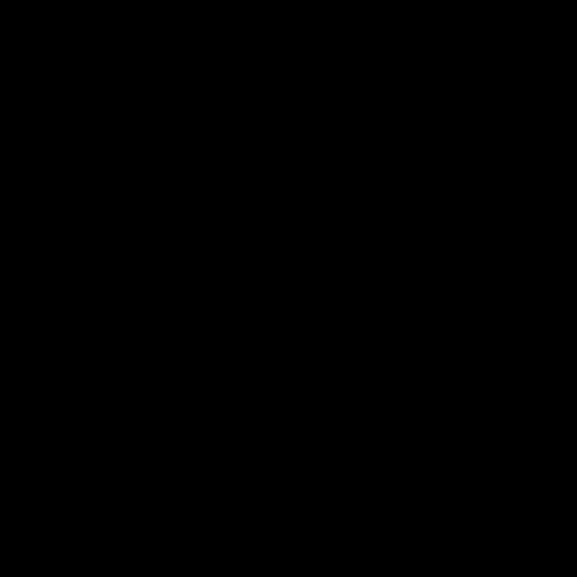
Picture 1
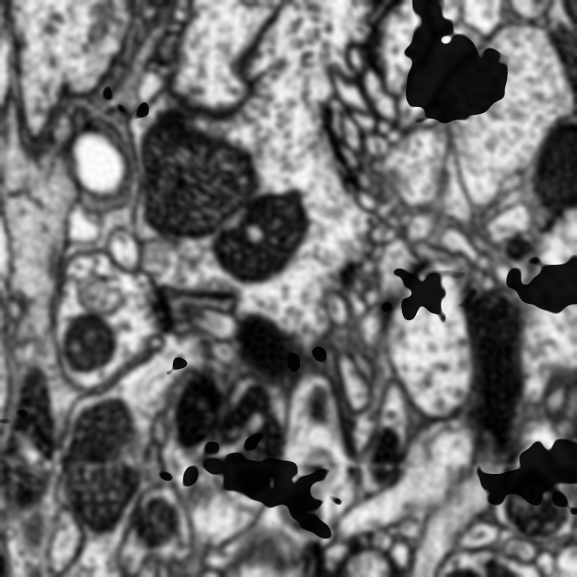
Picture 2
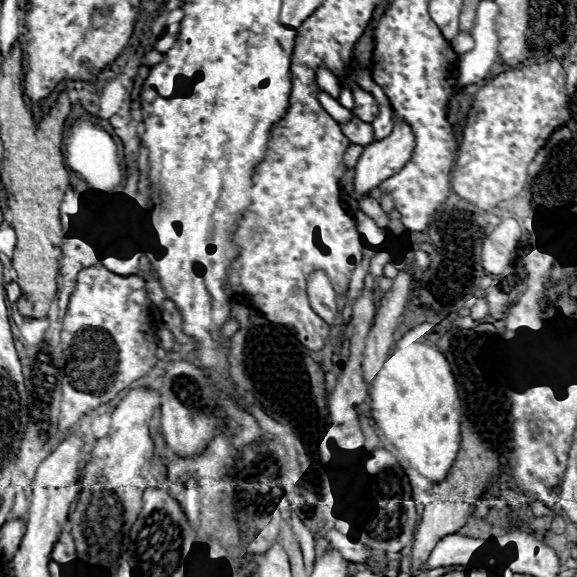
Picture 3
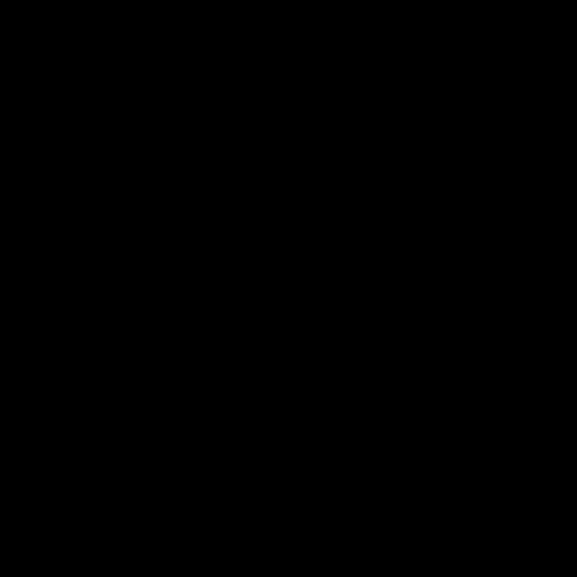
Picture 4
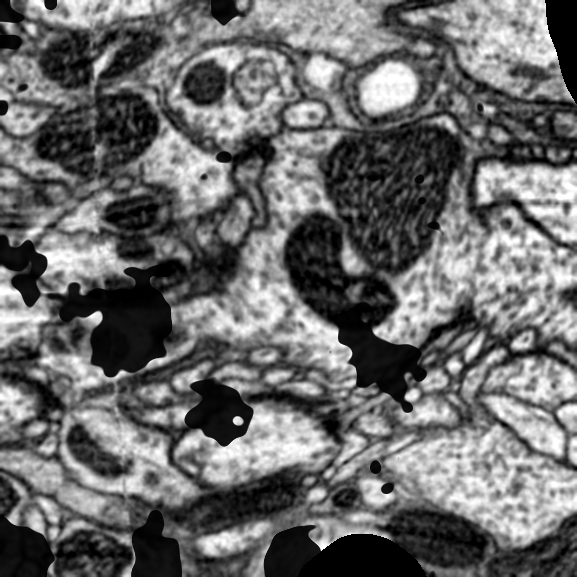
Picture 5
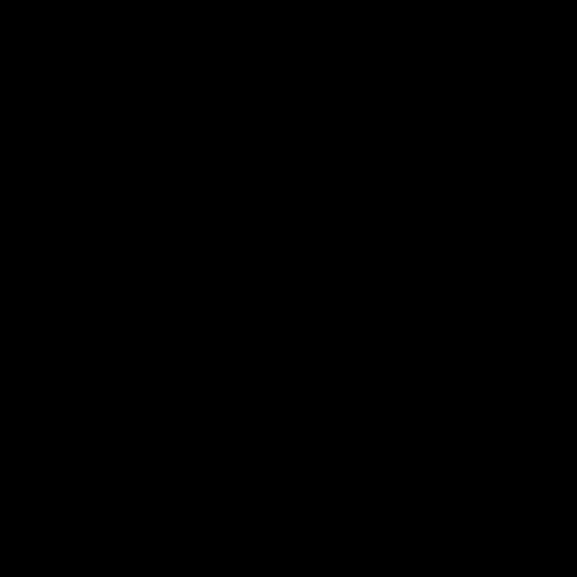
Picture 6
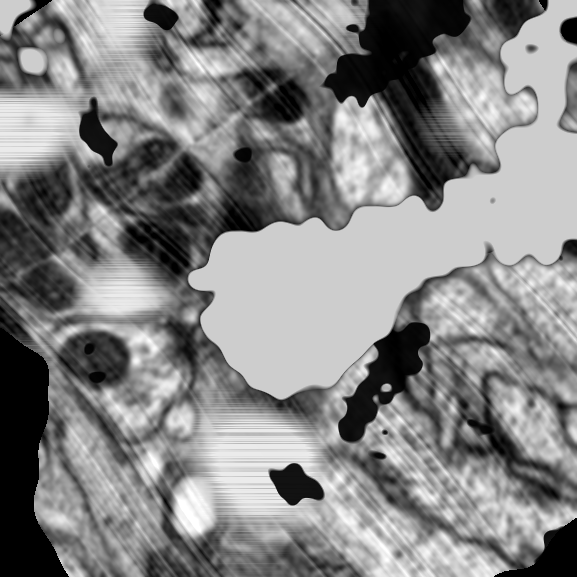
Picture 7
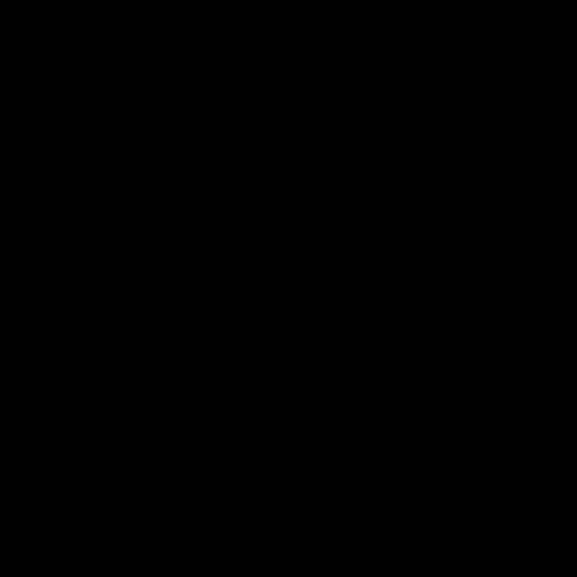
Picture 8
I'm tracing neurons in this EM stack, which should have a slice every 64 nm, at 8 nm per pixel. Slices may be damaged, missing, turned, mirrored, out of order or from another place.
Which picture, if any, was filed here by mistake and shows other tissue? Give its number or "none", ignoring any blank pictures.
none

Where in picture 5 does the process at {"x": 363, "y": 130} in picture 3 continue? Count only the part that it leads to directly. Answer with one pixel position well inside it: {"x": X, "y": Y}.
{"x": 434, "y": 379}

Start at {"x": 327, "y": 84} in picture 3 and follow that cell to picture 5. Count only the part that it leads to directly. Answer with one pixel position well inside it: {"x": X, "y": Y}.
{"x": 472, "y": 350}

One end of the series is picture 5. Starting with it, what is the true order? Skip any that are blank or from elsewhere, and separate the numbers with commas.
5, 2, 7, 3

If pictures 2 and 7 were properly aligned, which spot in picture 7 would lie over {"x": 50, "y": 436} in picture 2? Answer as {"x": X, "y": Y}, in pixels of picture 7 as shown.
{"x": 9, "y": 310}

